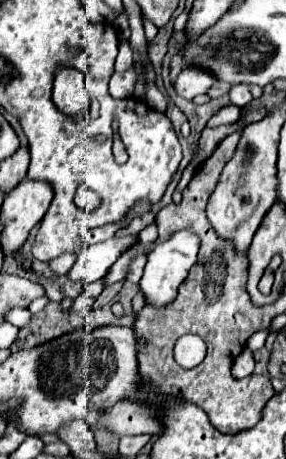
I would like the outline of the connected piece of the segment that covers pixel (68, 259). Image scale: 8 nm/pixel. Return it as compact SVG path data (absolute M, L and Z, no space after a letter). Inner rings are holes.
M64 251L64 255L60 255L60 257L56 257L56 259L50 261L50 267L52 267L52 271L56 275L64 275L64 273L68 273L72 269L72 265L76 263L76 259L78 259L76 251Z

